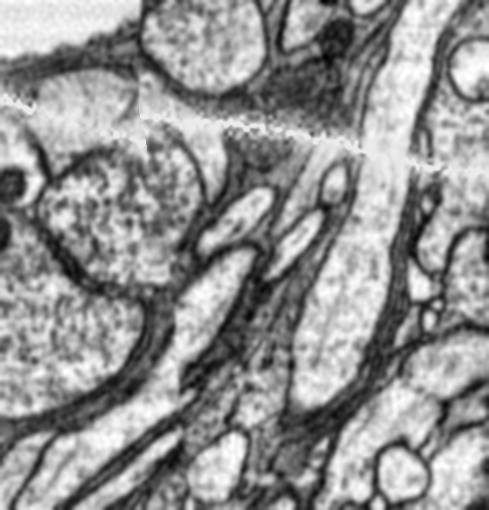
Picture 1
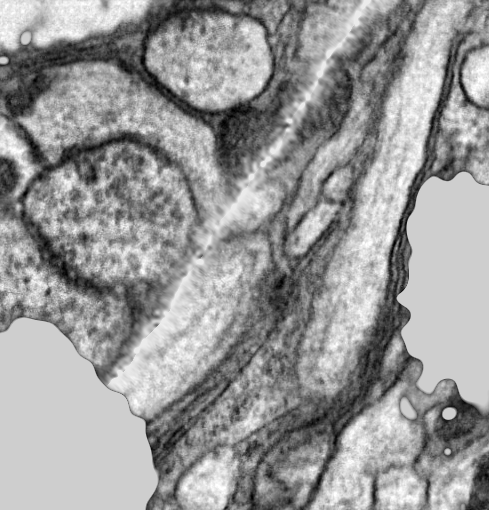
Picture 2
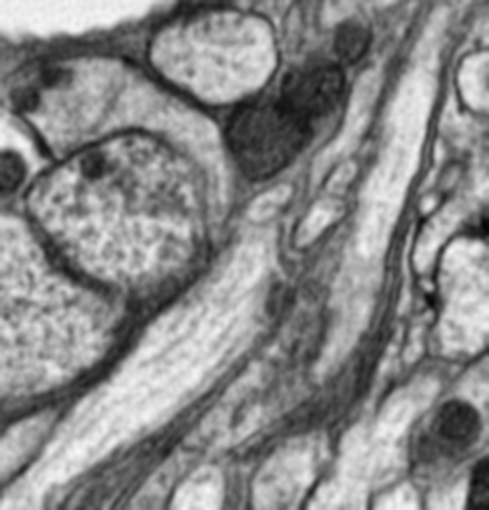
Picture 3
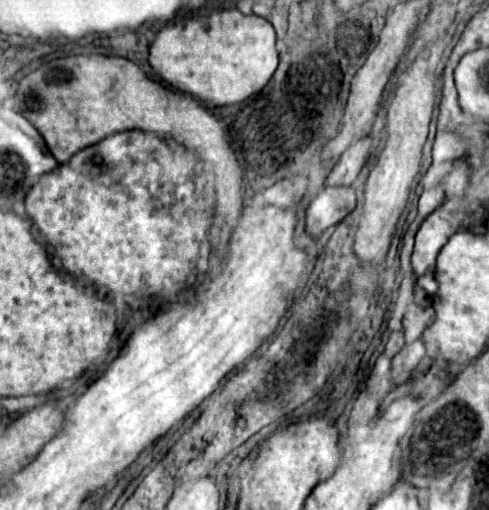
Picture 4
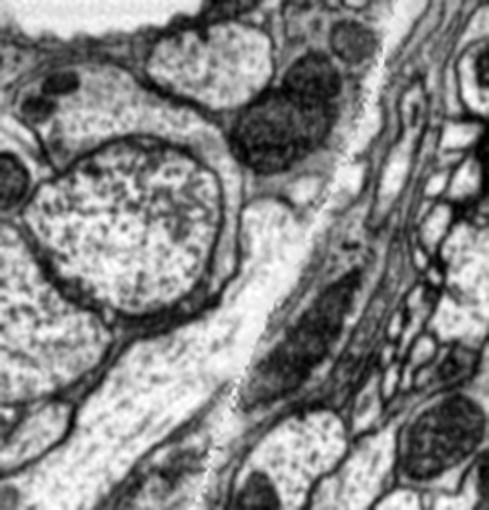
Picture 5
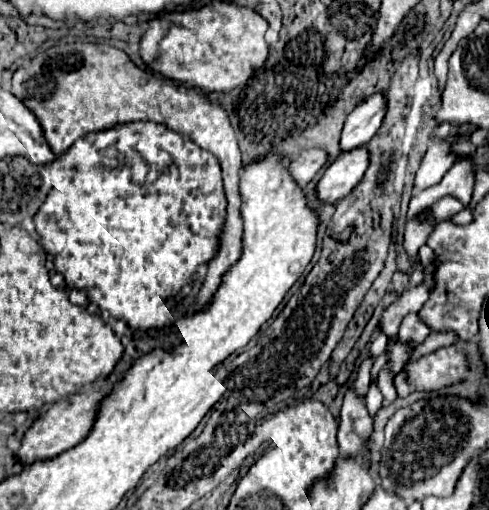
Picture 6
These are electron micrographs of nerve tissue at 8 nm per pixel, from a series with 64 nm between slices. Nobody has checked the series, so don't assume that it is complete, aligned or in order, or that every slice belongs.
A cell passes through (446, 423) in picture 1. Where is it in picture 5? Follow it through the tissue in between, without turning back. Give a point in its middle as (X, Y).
(451, 428)

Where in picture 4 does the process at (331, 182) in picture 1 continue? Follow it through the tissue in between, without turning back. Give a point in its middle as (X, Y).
(345, 173)

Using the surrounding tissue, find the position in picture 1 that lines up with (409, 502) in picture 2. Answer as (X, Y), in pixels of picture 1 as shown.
(411, 495)

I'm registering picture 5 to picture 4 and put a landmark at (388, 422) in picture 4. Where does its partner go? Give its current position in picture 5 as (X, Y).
(391, 414)

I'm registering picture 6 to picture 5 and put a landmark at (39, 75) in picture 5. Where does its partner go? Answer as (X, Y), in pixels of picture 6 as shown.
(34, 57)

